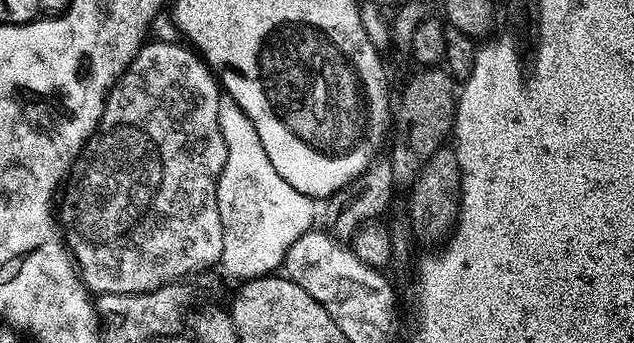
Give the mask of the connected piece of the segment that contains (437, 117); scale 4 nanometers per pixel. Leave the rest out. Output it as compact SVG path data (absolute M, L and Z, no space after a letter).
M427 66L417 71L405 87L400 105L398 107L397 104L394 111L394 141L388 156L394 182L400 187L411 186L430 157L445 144L453 130L454 113L457 111L458 89L454 76L439 66Z

